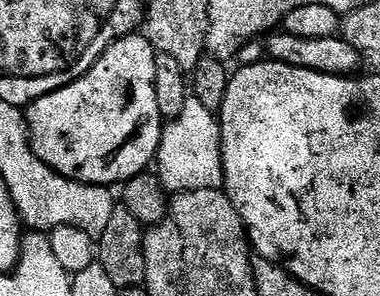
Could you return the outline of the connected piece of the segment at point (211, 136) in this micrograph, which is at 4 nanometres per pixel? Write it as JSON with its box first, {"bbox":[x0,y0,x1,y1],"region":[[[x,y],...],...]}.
{"bbox":[155,96,223,193],"region":[[[188,96],[181,115],[164,124],[155,171],[169,193],[189,190],[220,189],[223,184],[223,156],[220,154],[220,127],[212,110],[201,106],[201,101]]]}

